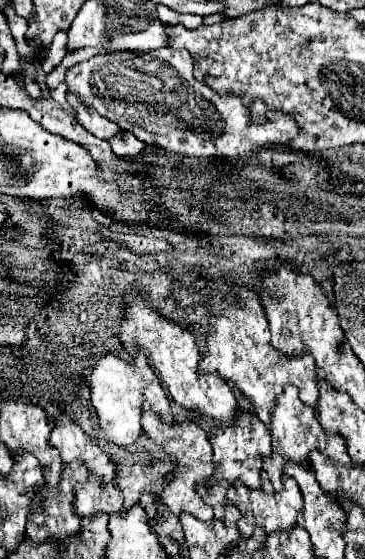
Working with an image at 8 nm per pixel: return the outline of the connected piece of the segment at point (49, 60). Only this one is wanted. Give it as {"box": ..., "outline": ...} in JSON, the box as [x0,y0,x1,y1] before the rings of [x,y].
{"box":[38,33,68,73],"outline":[[[57,33],[48,47],[50,49],[44,49],[38,53],[39,56],[43,56],[40,58],[40,62],[45,73],[49,73],[58,66],[63,60],[63,57],[68,53],[67,49],[64,49],[66,43],[67,33]]]}

